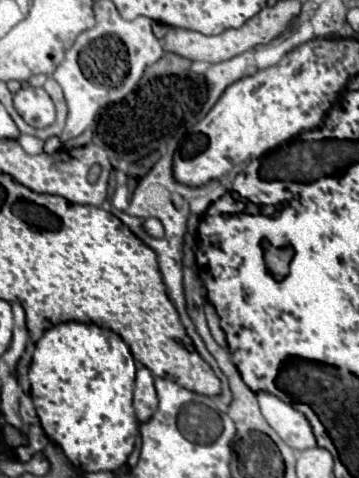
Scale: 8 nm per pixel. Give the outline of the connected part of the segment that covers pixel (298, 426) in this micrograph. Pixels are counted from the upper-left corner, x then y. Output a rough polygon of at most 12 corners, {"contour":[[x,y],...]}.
{"contour":[[258,392],[266,422],[294,450],[316,446],[310,422],[292,404]]}

